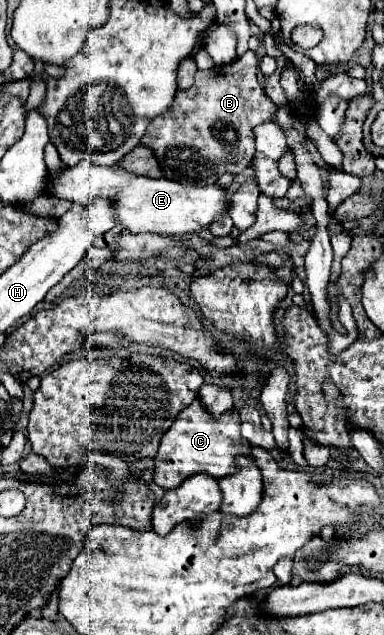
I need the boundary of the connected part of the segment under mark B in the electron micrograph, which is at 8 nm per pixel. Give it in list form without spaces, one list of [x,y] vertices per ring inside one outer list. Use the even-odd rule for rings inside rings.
[[[248,51],[240,59],[230,65],[218,65],[206,71],[196,71],[196,81],[188,91],[178,91],[174,103],[166,109],[166,113],[154,117],[150,121],[146,135],[142,137],[142,145],[150,147],[158,159],[158,165],[164,177],[174,181],[182,181],[182,185],[212,185],[224,173],[240,173],[252,163],[254,155],[254,125],[274,119],[276,105],[264,95],[260,83],[256,79],[258,57],[254,51]]]

